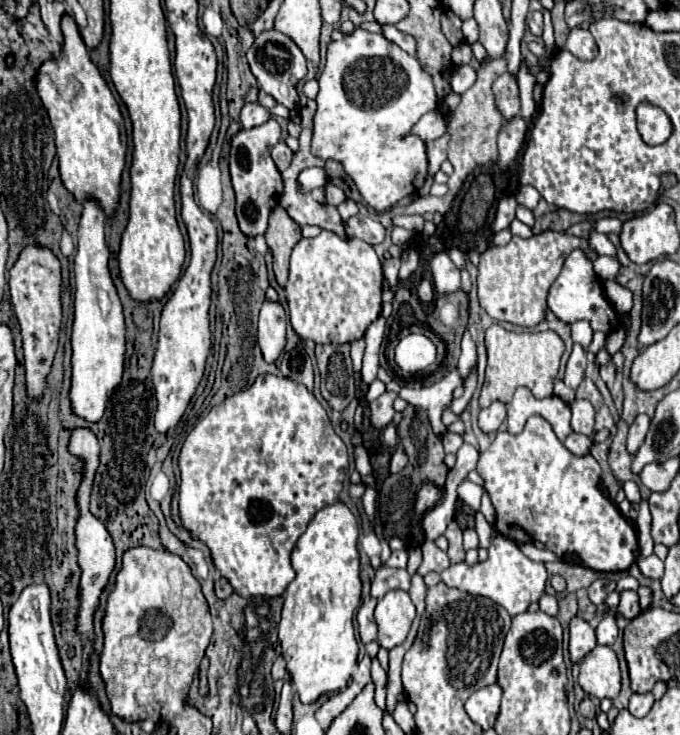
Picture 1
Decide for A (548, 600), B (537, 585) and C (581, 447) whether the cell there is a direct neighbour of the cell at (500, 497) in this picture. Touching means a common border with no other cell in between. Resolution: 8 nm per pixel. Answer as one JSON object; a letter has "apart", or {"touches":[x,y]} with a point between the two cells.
{"A":"apart","B":{"touches":[508,538]},"C":{"touches":[572,452]}}

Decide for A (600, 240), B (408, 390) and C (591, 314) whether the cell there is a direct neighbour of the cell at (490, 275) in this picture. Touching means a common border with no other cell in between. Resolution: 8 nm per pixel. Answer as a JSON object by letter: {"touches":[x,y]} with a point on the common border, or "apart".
{"A":{"touches":[591,247]},"B":"apart","C":{"touches":[561,269]}}

